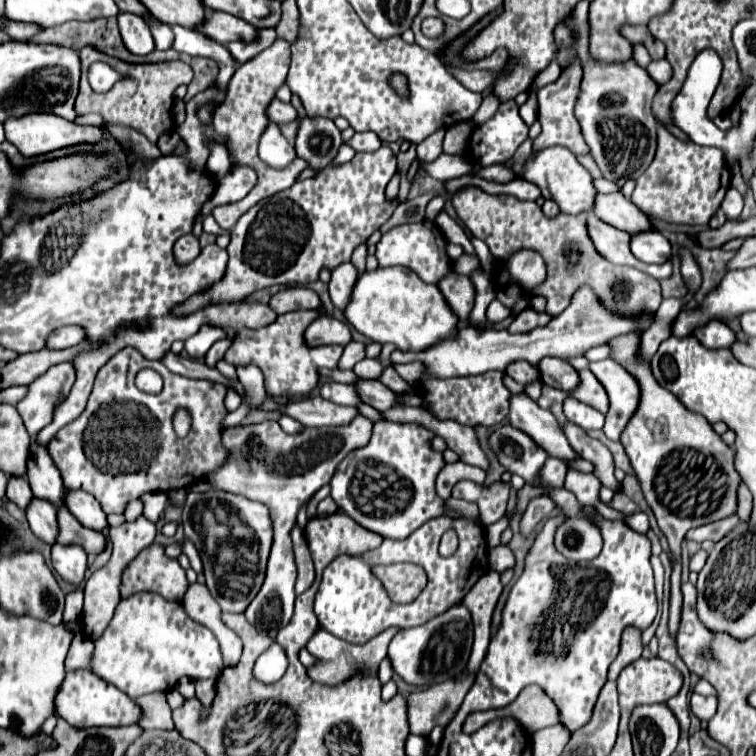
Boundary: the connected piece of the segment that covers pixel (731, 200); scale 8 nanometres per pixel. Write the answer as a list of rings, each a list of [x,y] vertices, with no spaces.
[[[729,188],[727,194],[725,194],[725,198],[723,198],[723,202],[721,202],[721,208],[725,210],[725,214],[727,214],[729,220],[739,218],[739,214],[743,210],[743,196],[735,188]]]

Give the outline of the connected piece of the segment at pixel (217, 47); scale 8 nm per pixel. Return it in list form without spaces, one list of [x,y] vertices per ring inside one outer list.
[[[173,26],[173,34],[175,34],[175,44],[173,48],[177,52],[185,52],[189,56],[205,56],[211,58],[219,64],[219,76],[217,80],[221,80],[221,88],[227,86],[227,82],[231,80],[231,76],[237,70],[237,62],[231,56],[231,52],[227,50],[227,46],[191,30],[191,28],[183,28],[183,26]]]

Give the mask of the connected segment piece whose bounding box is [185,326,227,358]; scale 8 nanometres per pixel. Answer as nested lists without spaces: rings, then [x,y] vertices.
[[[205,326],[197,336],[191,336],[191,338],[185,342],[185,350],[187,350],[187,354],[189,354],[191,358],[203,358],[203,356],[209,352],[209,348],[211,348],[217,340],[223,340],[223,338],[227,338],[225,330]]]

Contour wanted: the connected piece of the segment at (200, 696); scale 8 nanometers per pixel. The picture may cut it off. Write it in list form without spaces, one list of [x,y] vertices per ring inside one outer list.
[[[199,680],[199,682],[195,682],[195,688],[197,688],[195,696],[203,706],[201,716],[207,718],[209,710],[211,710],[211,704],[213,704],[213,698],[215,698],[215,680]]]

